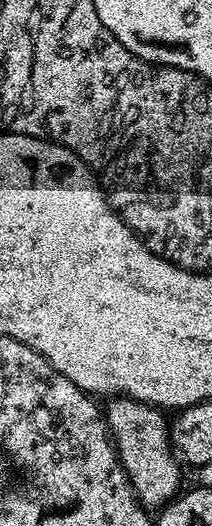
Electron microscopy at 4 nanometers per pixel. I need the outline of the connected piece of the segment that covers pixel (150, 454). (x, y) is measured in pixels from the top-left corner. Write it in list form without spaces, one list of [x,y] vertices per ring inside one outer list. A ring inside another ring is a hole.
[[[114,398],[109,401],[110,404],[107,408],[104,408],[104,417],[106,419],[106,426],[110,429],[110,439],[114,442],[114,448],[118,452],[118,460],[122,464],[122,470],[126,473],[127,478],[130,480],[131,486],[134,488],[134,494],[138,498],[139,504],[145,506],[150,510],[158,510],[161,509],[163,504],[169,504],[171,500],[174,499],[175,496],[179,495],[180,487],[178,488],[178,483],[181,482],[182,476],[178,473],[178,468],[180,469],[179,461],[176,459],[174,455],[174,449],[170,446],[170,429],[168,427],[168,420],[159,409],[149,405],[142,404],[138,400],[128,400],[125,398]]]

